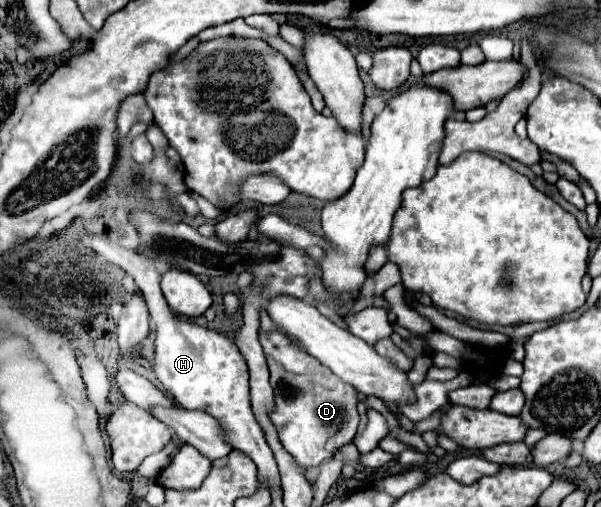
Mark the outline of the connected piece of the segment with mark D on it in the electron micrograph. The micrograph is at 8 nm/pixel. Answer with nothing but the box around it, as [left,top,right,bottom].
[261,331,359,471]

